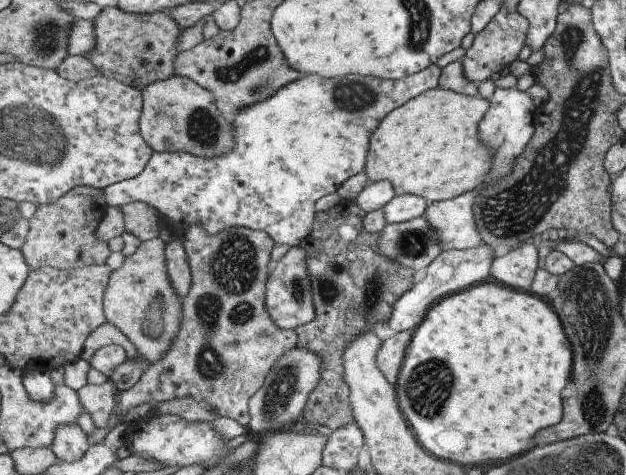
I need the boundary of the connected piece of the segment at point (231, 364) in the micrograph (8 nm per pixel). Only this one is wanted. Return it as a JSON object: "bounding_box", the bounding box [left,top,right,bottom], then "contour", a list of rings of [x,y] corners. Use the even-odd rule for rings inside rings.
{"bounding_box":[120,224,299,428],"contour":[[[201,224],[191,227],[181,239],[189,257],[193,277],[190,293],[181,301],[181,329],[173,339],[167,357],[150,364],[149,369],[133,388],[120,391],[120,420],[132,407],[140,403],[192,397],[198,402],[206,400],[221,418],[232,418],[248,428],[253,418],[249,412],[251,399],[265,384],[266,376],[269,375],[274,362],[287,349],[298,345],[299,340],[295,329],[282,329],[274,323],[265,302],[269,283],[270,253],[276,243],[265,231],[245,227],[233,227],[211,236]]]}

